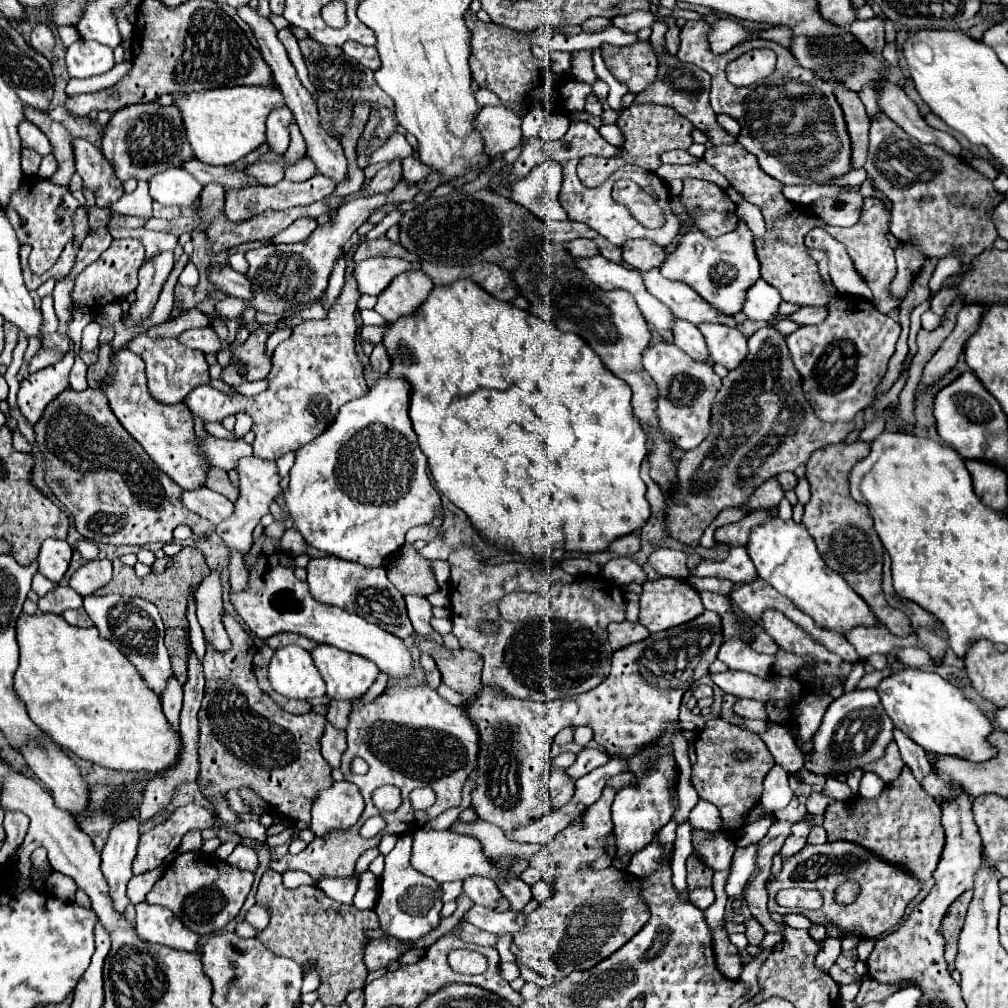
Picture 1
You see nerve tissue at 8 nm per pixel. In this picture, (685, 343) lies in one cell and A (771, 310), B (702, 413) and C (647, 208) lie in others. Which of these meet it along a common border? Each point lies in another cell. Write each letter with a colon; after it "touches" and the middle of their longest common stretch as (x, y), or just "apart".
A: apart
B: touches (689, 355)
C: apart

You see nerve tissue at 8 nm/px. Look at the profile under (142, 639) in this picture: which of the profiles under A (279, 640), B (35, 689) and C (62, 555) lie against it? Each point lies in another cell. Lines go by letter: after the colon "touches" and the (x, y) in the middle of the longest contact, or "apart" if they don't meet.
A: apart
B: touches (127, 660)
C: apart

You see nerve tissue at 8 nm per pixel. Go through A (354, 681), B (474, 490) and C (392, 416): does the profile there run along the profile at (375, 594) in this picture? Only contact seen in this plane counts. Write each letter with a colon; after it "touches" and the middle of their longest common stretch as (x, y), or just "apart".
A: apart
B: apart
C: touches (356, 562)

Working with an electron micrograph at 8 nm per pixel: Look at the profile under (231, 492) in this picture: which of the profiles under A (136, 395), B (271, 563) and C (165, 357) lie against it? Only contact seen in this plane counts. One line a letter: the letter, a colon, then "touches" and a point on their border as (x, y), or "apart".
A: touches (206, 475)
B: apart
C: apart

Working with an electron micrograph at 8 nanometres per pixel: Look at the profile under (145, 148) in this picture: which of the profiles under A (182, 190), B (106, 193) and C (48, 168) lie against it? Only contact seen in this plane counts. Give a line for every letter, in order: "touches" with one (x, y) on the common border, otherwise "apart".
A: touches (163, 170)
B: touches (110, 165)
C: apart

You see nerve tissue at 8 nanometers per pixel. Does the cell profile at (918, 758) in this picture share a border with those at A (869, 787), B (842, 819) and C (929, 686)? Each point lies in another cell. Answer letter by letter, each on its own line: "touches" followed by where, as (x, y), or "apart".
A: apart
B: touches (913, 775)
C: touches (912, 740)

